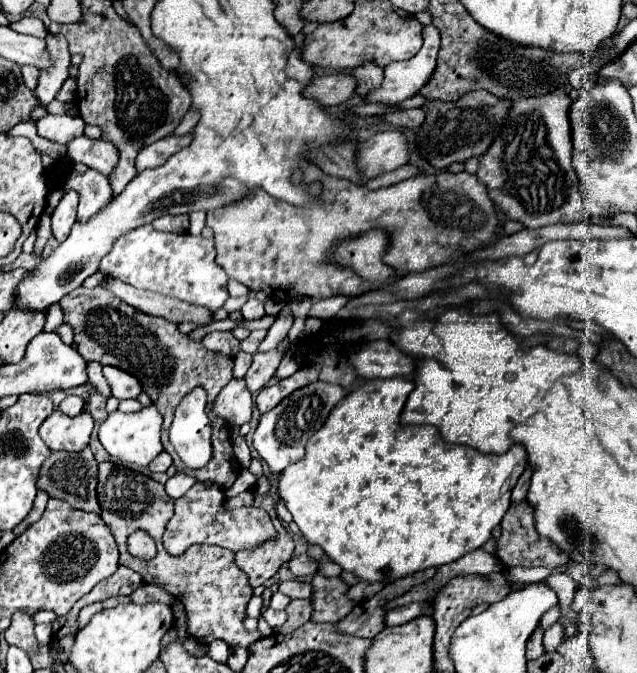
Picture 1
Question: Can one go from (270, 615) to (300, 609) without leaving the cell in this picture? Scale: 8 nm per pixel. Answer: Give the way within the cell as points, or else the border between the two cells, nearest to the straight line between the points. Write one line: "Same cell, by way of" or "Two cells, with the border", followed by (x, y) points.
Two cells, with the border (277, 630), (281, 626), (283, 626), (283, 624), (285, 624), (285, 622), (287, 621), (288, 614), (286, 610)

